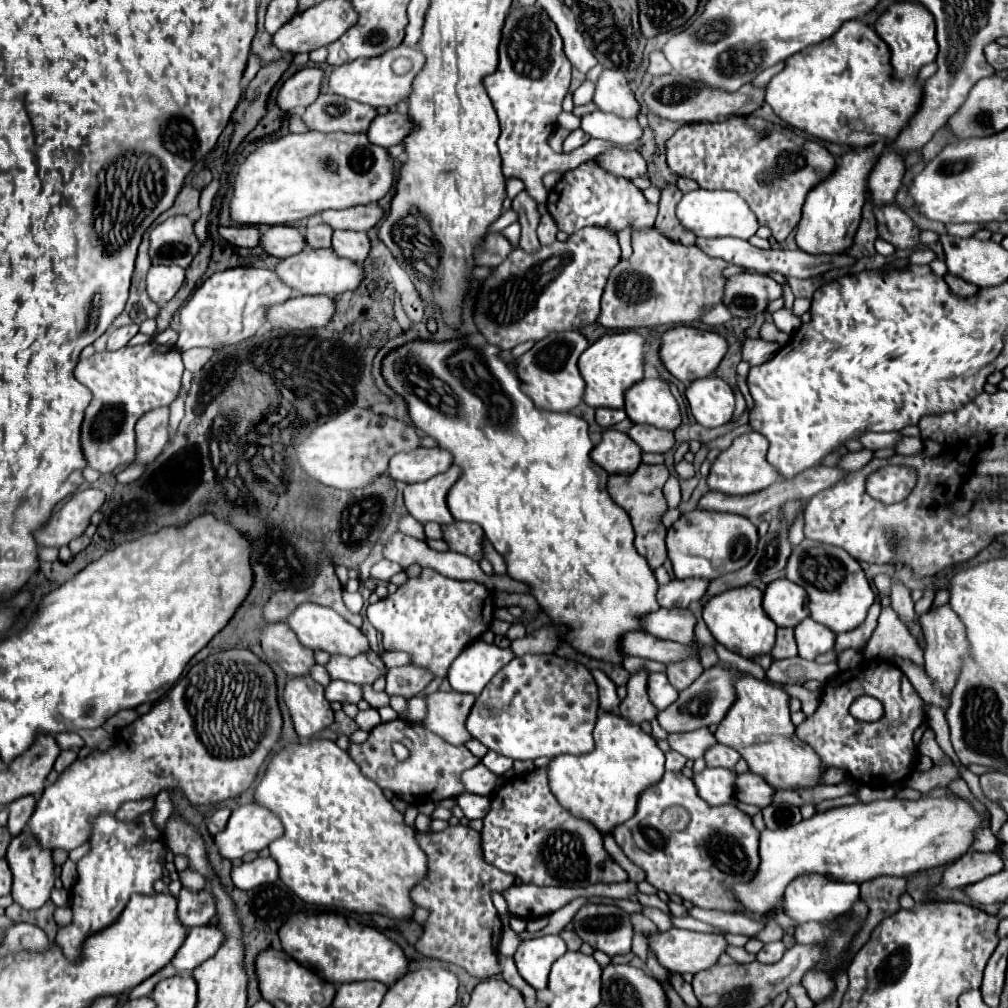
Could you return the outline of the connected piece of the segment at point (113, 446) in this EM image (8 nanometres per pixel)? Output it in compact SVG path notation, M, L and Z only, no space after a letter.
M148 341L138 347L124 347L120 351L100 351L88 359L80 359L74 373L76 373L76 379L80 383L84 383L86 387L90 387L90 391L94 393L94 397L86 409L84 423L82 423L84 457L92 469L96 469L100 473L112 473L118 465L128 465L136 457L136 439L134 439L136 421L144 413L148 413L156 407L170 405L176 399L176 395L180 391L184 365L180 359L180 351L174 345L160 345L160 343Z

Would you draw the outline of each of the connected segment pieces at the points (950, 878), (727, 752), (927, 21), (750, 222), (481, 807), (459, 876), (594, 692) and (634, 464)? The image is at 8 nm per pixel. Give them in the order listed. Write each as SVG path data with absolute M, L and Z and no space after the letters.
M968 851L958 861L950 863L942 875L944 887L964 887L978 883L998 871L1004 869L1004 861L996 851L980 853L980 851Z
M720 743L710 747L706 751L706 755L704 755L704 761L706 761L708 767L726 767L726 769L732 769L738 759L740 759L740 755L734 749L730 749L726 745L720 745Z
M898 1L898 3L892 3L878 17L874 29L890 47L892 65L894 65L894 77L898 77L898 79L916 77L922 65L932 63L936 59L938 45L936 45L936 37L934 37L936 35L934 33L934 17L918 1Z
M696 189L682 197L682 201L676 207L676 215L680 223L696 233L698 237L738 237L738 239L750 239L758 231L756 215L750 211L746 201L734 193L734 191L708 191L708 189Z
M462 793L458 797L458 805L464 811L468 819L484 819L490 811L490 797L474 795L474 793Z
M450 825L440 833L418 833L418 841L428 855L428 877L420 881L410 895L418 907L430 909L430 917L424 923L424 935L416 943L418 953L464 967L470 975L480 979L498 975L498 943L502 925L490 893L502 893L508 889L514 883L514 875L502 873L484 861L482 835L470 827Z
M524 655L514 657L504 665L476 697L476 703L468 715L466 727L474 739L488 749L502 753L512 759L536 759L536 757L558 757L564 753L582 755L594 749L592 729L598 717L598 687L592 673L576 661L562 659L556 655Z
M616 429L604 431L600 443L590 453L592 461L608 473L634 473L640 465L640 455L640 447L626 433Z

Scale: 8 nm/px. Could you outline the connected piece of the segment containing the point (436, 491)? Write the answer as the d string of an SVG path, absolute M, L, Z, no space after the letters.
M452 465L442 475L436 475L422 483L406 485L404 501L410 515L420 523L430 523L430 521L440 525L454 523L454 517L446 507L446 495L450 487L460 479L460 473L462 469L458 465Z

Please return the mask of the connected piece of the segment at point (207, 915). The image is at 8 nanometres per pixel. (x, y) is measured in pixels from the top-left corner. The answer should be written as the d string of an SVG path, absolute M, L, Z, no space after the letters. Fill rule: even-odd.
M182 887L178 895L178 915L186 927L208 925L216 915L216 899L206 889L194 893Z

